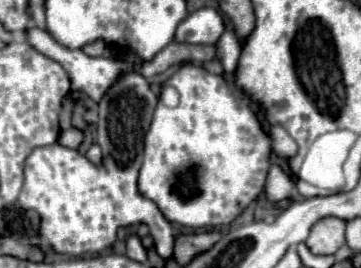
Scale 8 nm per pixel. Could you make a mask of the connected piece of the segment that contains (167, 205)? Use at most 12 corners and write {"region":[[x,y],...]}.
{"region":[[182,65],[138,189],[186,227],[232,223],[272,137],[224,77]]}

